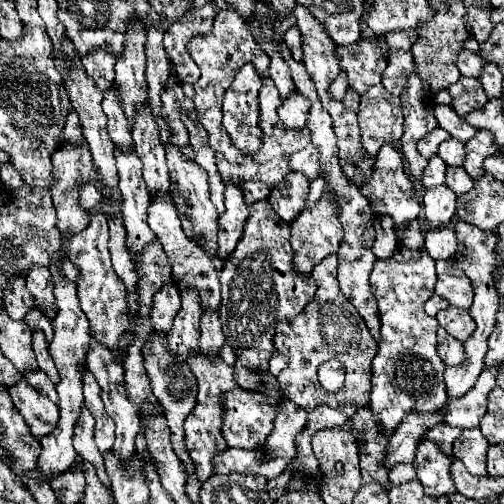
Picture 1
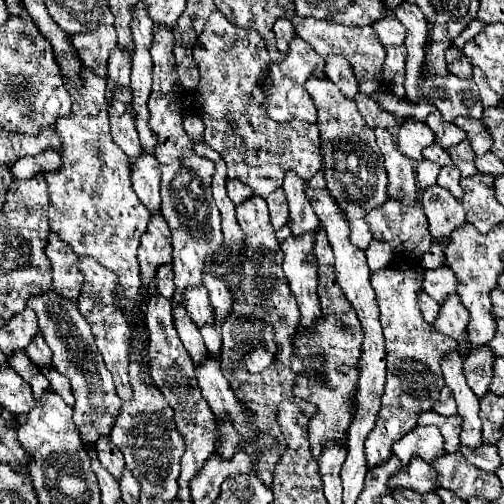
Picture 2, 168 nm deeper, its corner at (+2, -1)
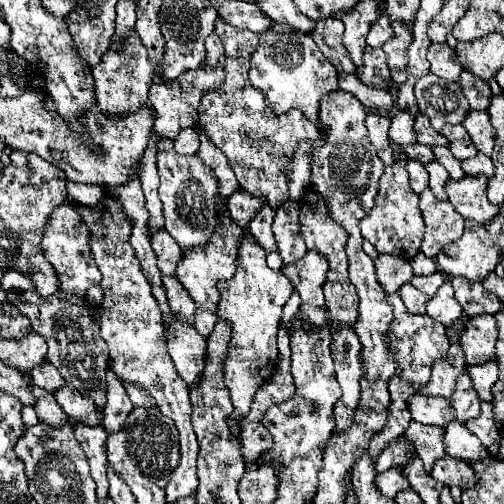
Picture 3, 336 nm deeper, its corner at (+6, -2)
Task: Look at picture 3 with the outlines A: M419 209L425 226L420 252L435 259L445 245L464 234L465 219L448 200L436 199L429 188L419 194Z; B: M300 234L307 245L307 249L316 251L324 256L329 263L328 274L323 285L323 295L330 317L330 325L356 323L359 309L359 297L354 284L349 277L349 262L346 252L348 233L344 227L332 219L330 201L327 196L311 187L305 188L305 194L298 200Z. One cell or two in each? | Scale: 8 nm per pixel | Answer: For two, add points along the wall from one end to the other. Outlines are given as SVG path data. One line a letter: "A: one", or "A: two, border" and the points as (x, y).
A: one
B: one

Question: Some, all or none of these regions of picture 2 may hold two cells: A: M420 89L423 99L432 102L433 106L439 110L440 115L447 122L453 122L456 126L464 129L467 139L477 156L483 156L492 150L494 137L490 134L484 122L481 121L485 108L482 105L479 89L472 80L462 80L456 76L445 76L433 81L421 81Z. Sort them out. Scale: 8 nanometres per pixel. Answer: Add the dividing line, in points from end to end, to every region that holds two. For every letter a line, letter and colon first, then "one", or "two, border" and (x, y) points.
A: two, border (480, 120), (459, 115), (452, 121)

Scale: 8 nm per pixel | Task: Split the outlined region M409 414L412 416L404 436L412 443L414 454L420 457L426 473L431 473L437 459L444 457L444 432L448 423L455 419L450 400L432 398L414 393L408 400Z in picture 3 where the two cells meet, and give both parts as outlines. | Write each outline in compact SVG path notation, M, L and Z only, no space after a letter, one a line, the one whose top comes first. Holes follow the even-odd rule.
M419 392L410 396L408 409L412 420L423 425L446 428L455 419L450 400L424 396Z
M410 420L408 430L404 436L407 442L412 443L414 454L420 457L426 473L431 473L433 464L437 459L444 457L447 453L444 450L445 428L432 425L423 425Z

